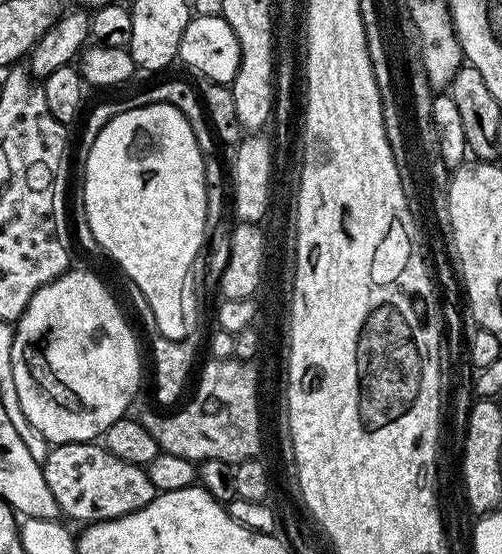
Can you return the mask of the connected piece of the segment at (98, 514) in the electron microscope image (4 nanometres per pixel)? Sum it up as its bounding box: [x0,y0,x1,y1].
[41,441,157,525]

